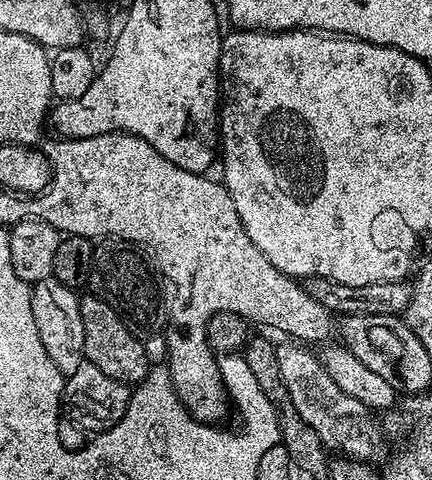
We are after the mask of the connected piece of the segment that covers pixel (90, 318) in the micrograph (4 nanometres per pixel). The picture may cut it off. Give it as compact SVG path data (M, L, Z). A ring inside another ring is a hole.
M91 294L81 295L80 309L82 310L85 361L98 366L102 374L110 374L110 378L129 386L136 386L146 379L150 361L148 362L148 352L144 349L145 341L135 332L131 332L124 325L123 318L106 302L102 302L102 298Z

